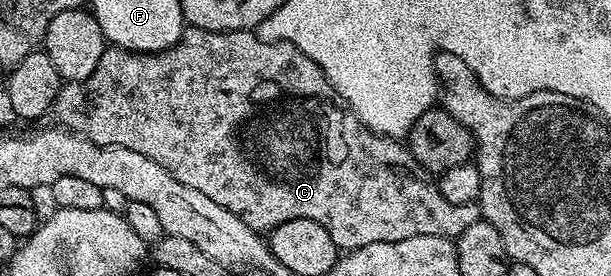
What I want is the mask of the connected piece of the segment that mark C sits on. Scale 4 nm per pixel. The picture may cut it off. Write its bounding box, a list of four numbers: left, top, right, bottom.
[53,27,481,250]

